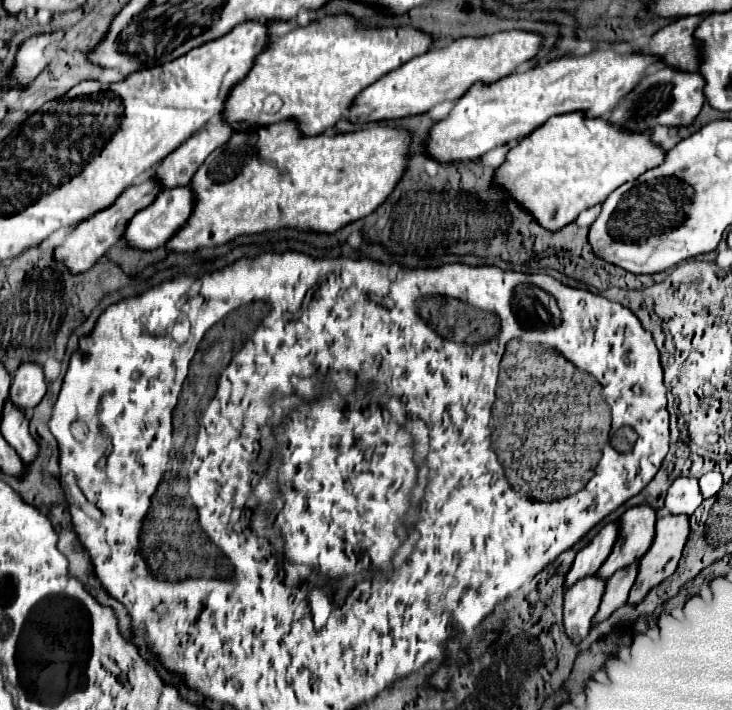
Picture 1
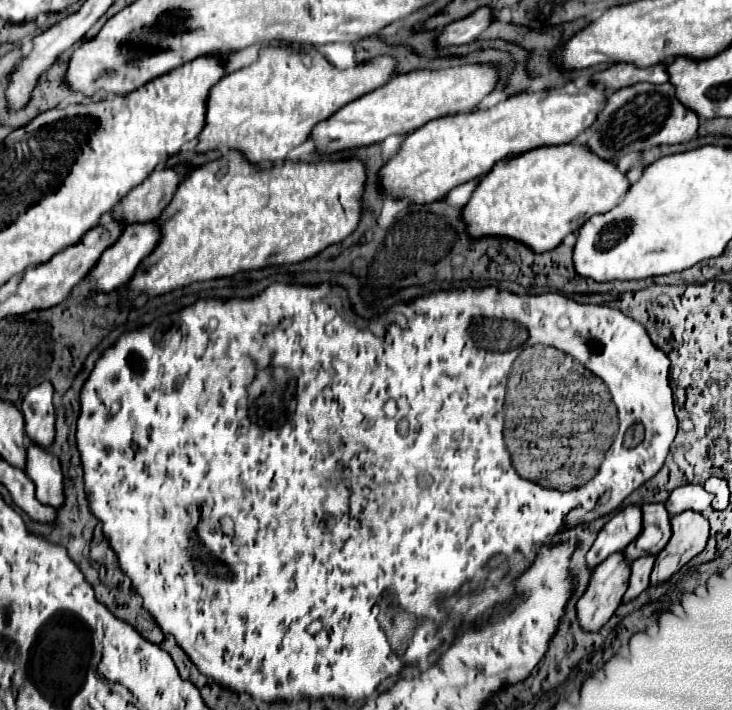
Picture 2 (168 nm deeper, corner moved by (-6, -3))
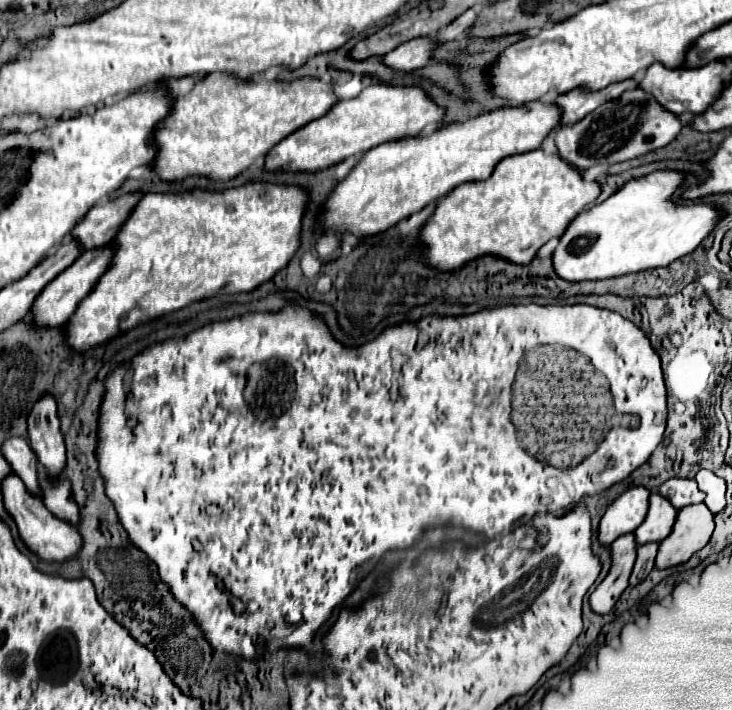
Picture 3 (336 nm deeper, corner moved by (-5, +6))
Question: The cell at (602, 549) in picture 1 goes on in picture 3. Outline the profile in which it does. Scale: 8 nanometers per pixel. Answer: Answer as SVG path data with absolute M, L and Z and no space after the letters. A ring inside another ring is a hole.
M632 487L624 491L604 513L598 527L598 541L610 545L614 539L626 533L634 533L646 517L650 491L644 487Z

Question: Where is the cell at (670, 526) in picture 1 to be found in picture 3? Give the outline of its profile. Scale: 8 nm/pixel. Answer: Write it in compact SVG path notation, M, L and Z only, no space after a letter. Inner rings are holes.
M704 503L686 505L678 511L672 533L662 543L686 543L686 561L700 551L712 537L714 515Z

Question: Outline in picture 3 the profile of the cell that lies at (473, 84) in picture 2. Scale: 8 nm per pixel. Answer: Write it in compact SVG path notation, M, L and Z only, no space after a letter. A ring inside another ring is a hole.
M374 83L368 85L358 97L338 101L324 117L310 121L302 129L290 133L278 147L266 155L266 169L290 169L290 171L316 171L326 169L346 157L368 151L382 141L394 141L398 137L418 135L424 127L438 127L446 109L440 107L422 85L392 85Z

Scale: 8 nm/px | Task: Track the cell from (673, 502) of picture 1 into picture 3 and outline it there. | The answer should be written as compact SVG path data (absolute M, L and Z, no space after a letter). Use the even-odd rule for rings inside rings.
M668 479L666 483L660 485L658 493L666 497L676 509L682 509L690 503L702 503L704 493L698 489L694 479Z

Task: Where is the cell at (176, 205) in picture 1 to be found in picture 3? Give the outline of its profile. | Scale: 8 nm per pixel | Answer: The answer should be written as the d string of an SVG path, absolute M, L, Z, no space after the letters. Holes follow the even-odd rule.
M104 245L98 249L88 249L86 253L82 253L82 257L78 257L78 261L74 261L74 265L70 265L70 269L66 269L62 275L58 275L50 285L46 285L46 289L42 291L42 297L38 297L38 301L34 301L34 323L36 325L50 325L50 327L58 327L64 325L72 313L78 309L80 301L94 289L94 285L100 281L100 277L110 269L112 265L112 257L114 257L114 247Z

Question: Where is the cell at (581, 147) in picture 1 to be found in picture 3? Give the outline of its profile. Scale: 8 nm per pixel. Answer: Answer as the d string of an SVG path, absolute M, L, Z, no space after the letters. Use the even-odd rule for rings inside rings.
M534 149L528 153L506 157L496 165L494 173L488 179L462 183L440 199L434 215L422 229L422 243L428 247L422 259L440 271L458 269L466 261L472 261L474 257L486 253L494 253L522 265L530 263L536 257L536 251L552 237L560 237L568 229L570 221L588 205L592 205L598 195L600 185L596 181L584 181L582 173L574 165L566 165L558 151L544 153L542 149Z

